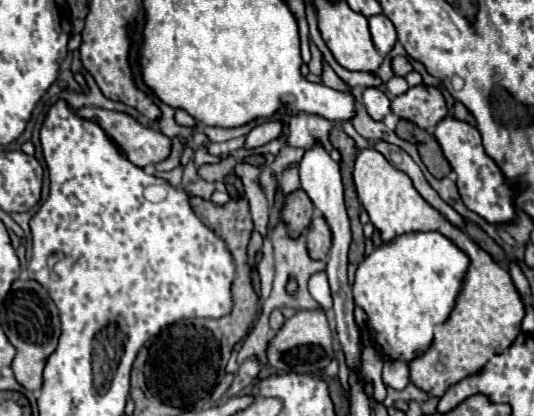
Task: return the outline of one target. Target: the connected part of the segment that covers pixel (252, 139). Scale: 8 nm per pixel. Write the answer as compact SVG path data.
M271 118L271 120L267 120L267 122L259 124L259 126L255 126L247 134L245 148L257 148L261 144L267 144L267 142L279 138L281 132L283 132L283 126L285 126L285 120L275 120L275 118Z

